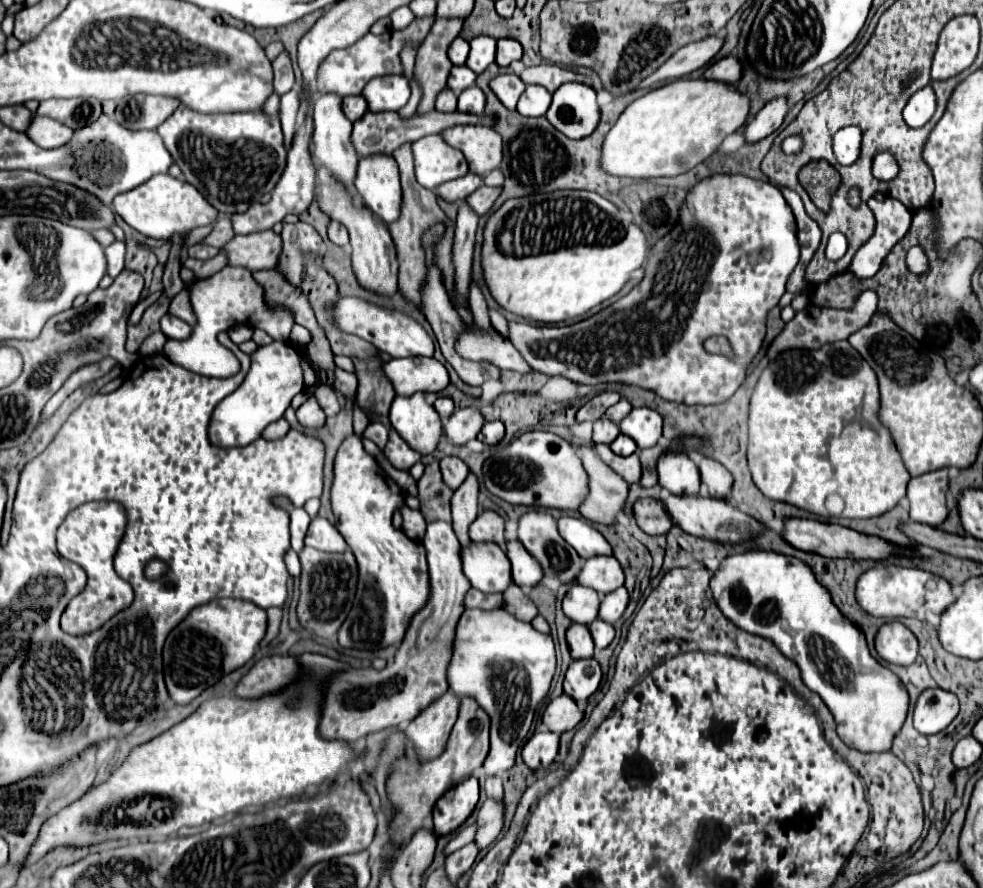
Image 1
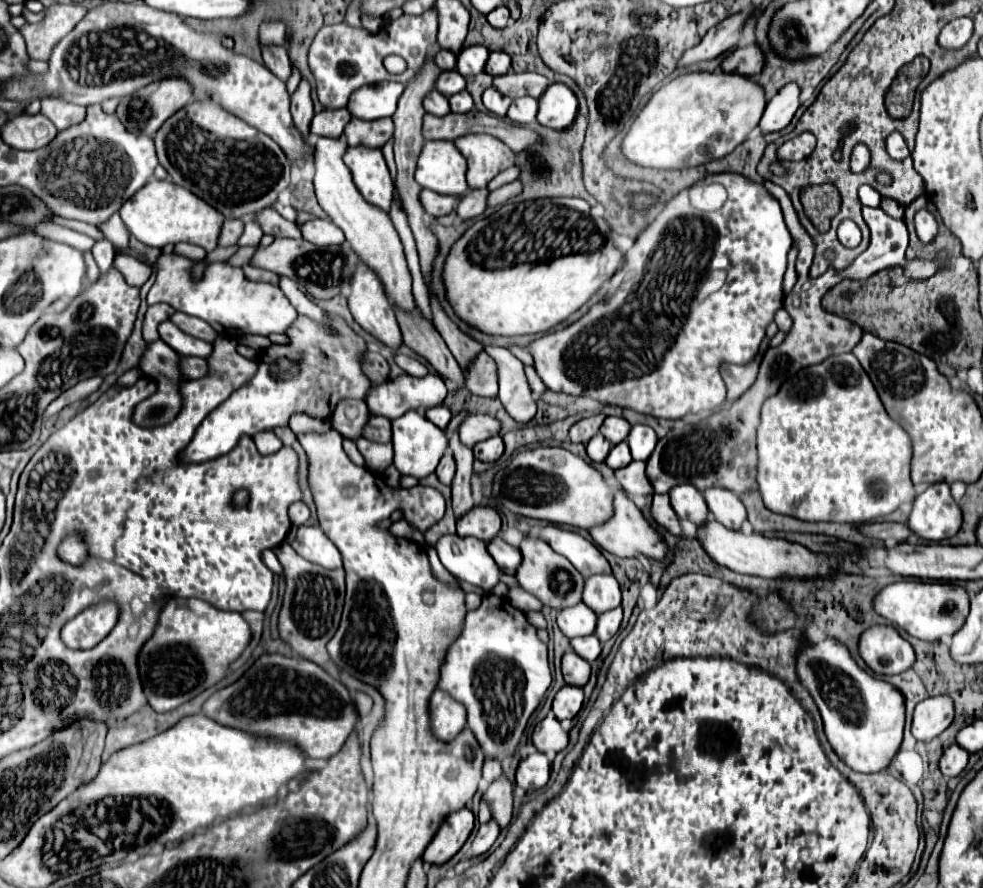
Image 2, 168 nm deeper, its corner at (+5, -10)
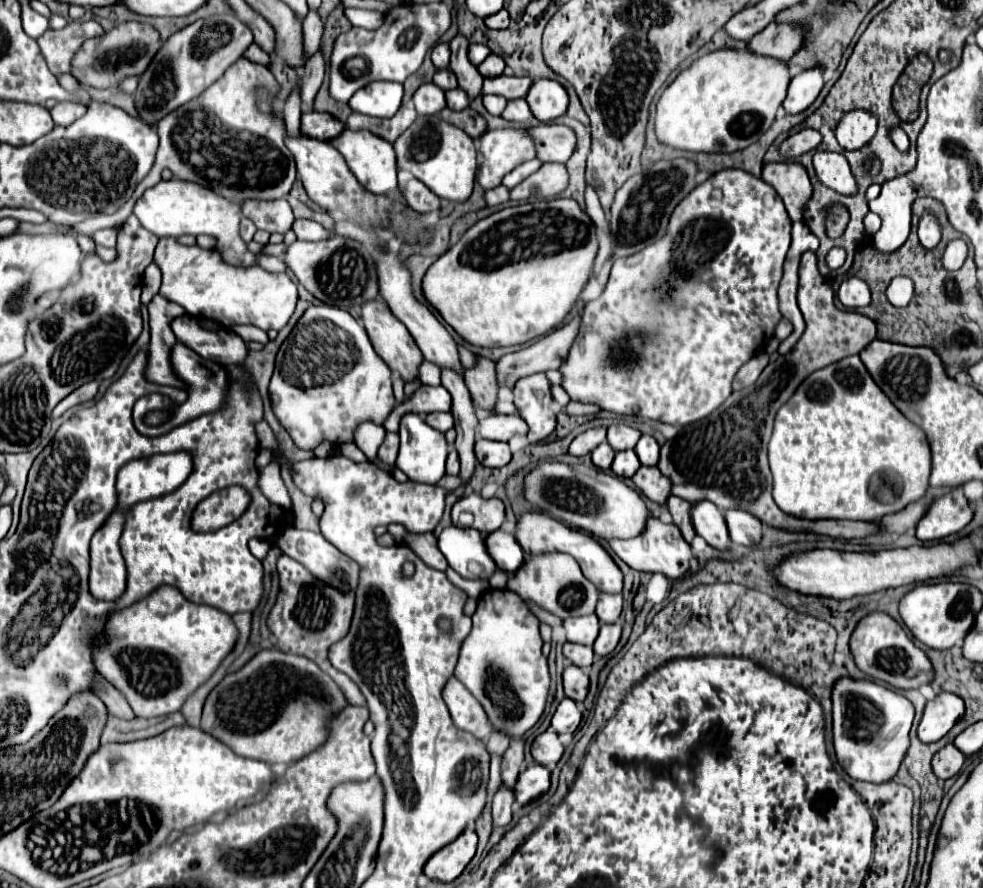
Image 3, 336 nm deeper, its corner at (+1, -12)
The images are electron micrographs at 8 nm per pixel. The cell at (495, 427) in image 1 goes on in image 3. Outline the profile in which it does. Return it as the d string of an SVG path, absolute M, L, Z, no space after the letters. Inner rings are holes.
M477 439L475 443L477 461L485 467L503 467L511 461L511 451L507 443L489 441L489 439Z

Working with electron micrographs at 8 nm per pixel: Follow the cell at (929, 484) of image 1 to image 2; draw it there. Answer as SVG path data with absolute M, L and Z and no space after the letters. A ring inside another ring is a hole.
M933 483L919 493L907 525L927 541L953 537L961 527L961 511L949 493L949 483Z

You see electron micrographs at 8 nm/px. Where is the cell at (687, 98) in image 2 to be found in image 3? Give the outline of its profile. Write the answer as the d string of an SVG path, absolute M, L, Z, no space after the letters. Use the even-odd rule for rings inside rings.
M717 49L693 61L663 91L655 113L655 133L661 143L685 151L733 153L745 149L771 127L781 103L785 101L789 81L791 73L787 69L787 63L775 61L775 57L759 57L751 51Z

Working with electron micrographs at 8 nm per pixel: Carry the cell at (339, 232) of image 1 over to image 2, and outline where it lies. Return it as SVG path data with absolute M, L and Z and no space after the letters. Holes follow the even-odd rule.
M311 219L301 227L303 239L309 243L315 243L319 247L329 247L329 245L341 245L345 241L343 231L333 225L329 219Z

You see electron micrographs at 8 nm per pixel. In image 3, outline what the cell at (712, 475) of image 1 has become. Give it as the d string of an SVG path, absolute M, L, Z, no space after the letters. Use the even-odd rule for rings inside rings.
M731 509L731 511L725 511L725 521L729 527L731 541L745 545L745 547L753 547L753 545L761 543L763 523L757 517L753 517L751 513Z

